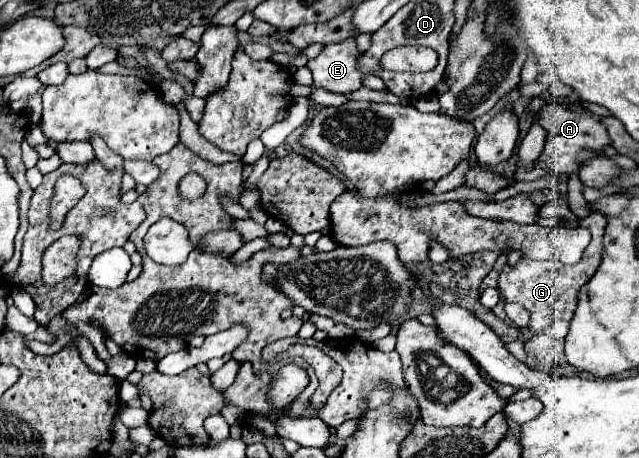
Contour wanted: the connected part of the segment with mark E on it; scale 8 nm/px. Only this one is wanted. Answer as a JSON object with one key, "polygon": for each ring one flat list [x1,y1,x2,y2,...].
{"polygon":[[356,37,326,45,316,59,308,61,308,69,314,75,312,89,320,87,332,93,352,93,360,89,366,73,358,67,358,57]]}

